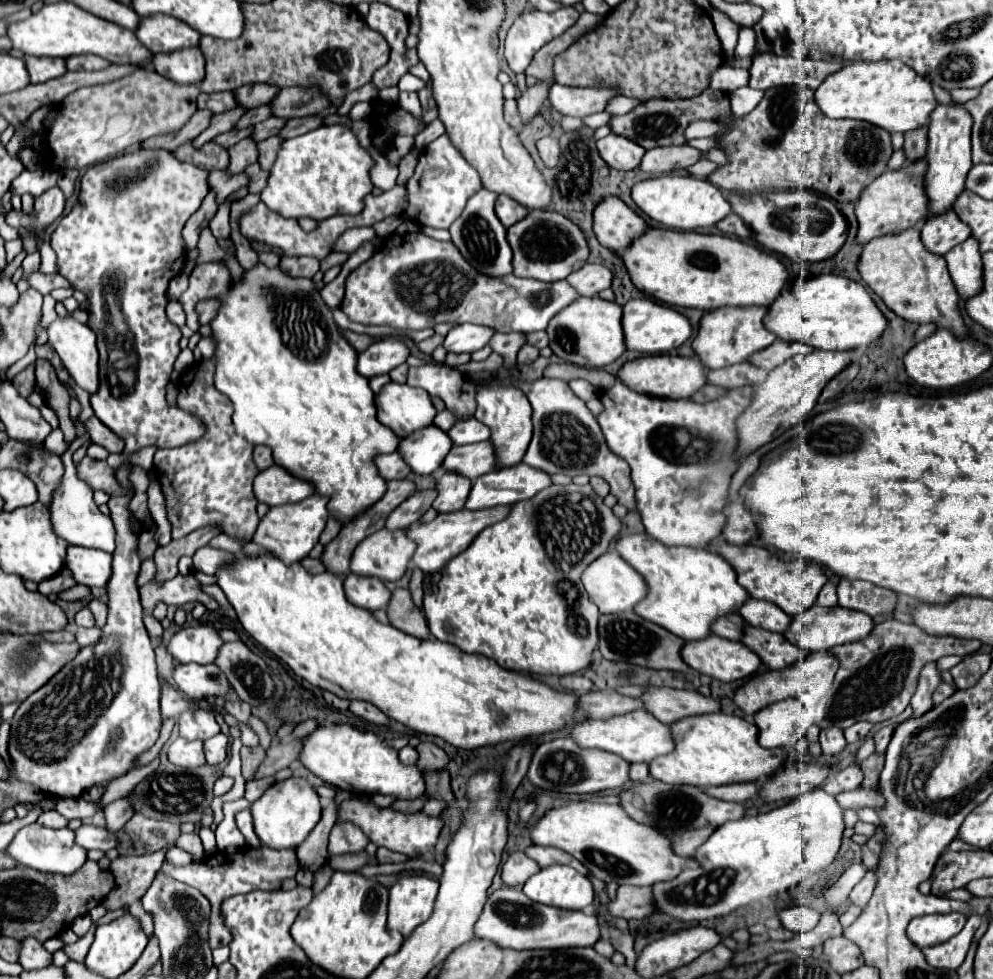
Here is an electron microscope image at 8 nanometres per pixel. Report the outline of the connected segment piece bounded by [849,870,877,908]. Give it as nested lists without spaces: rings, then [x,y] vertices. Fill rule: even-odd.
[[[867,870],[867,874],[863,876],[863,880],[851,890],[849,894],[849,900],[855,904],[855,906],[861,906],[865,908],[867,900],[871,898],[873,894],[873,888],[875,888],[875,882],[877,882],[877,876],[875,876],[875,870]]]

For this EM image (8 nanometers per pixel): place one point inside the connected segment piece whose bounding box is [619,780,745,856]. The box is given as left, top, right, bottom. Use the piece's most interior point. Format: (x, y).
(686, 814)

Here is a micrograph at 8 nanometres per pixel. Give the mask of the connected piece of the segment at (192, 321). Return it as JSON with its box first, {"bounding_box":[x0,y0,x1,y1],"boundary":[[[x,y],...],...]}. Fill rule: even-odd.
{"bounding_box":[179,262,231,328],"boundary":[[[223,262],[195,266],[193,274],[189,276],[189,290],[179,298],[187,312],[187,326],[199,328],[199,318],[195,312],[195,304],[199,300],[219,298],[223,292],[227,292],[227,288],[231,288],[231,274]]]}

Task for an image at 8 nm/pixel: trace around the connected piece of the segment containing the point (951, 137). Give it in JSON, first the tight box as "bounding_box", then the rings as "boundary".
{"bounding_box":[925,106,971,216],"boundary":[[[937,106],[931,116],[929,144],[927,144],[927,172],[925,172],[925,192],[929,200],[929,216],[945,214],[953,208],[955,196],[965,190],[965,178],[971,170],[971,116],[959,106]]]}

